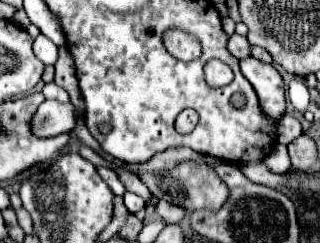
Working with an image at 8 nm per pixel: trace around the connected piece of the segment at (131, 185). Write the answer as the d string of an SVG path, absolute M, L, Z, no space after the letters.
M120 167L114 168L113 170L117 173L120 181L123 183L127 191L140 195L145 200L147 206L151 205L150 200L152 195L146 185L139 179L139 177L137 177L137 175L125 171Z

